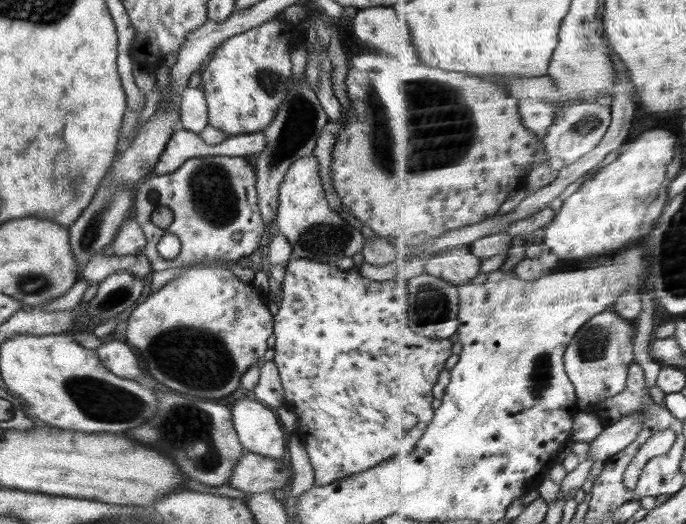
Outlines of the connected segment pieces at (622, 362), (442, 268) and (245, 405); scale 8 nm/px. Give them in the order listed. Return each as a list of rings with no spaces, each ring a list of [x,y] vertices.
[[[614,309],[592,318],[580,329],[565,356],[567,373],[578,387],[583,411],[591,412],[593,405],[622,394],[629,385],[630,334],[636,334],[634,320],[622,318]]]
[[[458,247],[438,253],[430,259],[426,272],[461,286],[480,275],[483,261],[483,258],[472,253],[470,247]]]
[[[239,399],[231,409],[233,425],[245,450],[263,457],[282,459],[286,437],[278,415],[256,399]]]

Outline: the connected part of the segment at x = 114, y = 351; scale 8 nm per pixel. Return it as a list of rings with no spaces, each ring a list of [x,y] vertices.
[[[104,342],[95,351],[102,364],[111,373],[117,374],[120,378],[127,378],[133,381],[140,378],[142,369],[140,369],[138,358],[136,358],[134,351],[130,349],[129,344]]]

